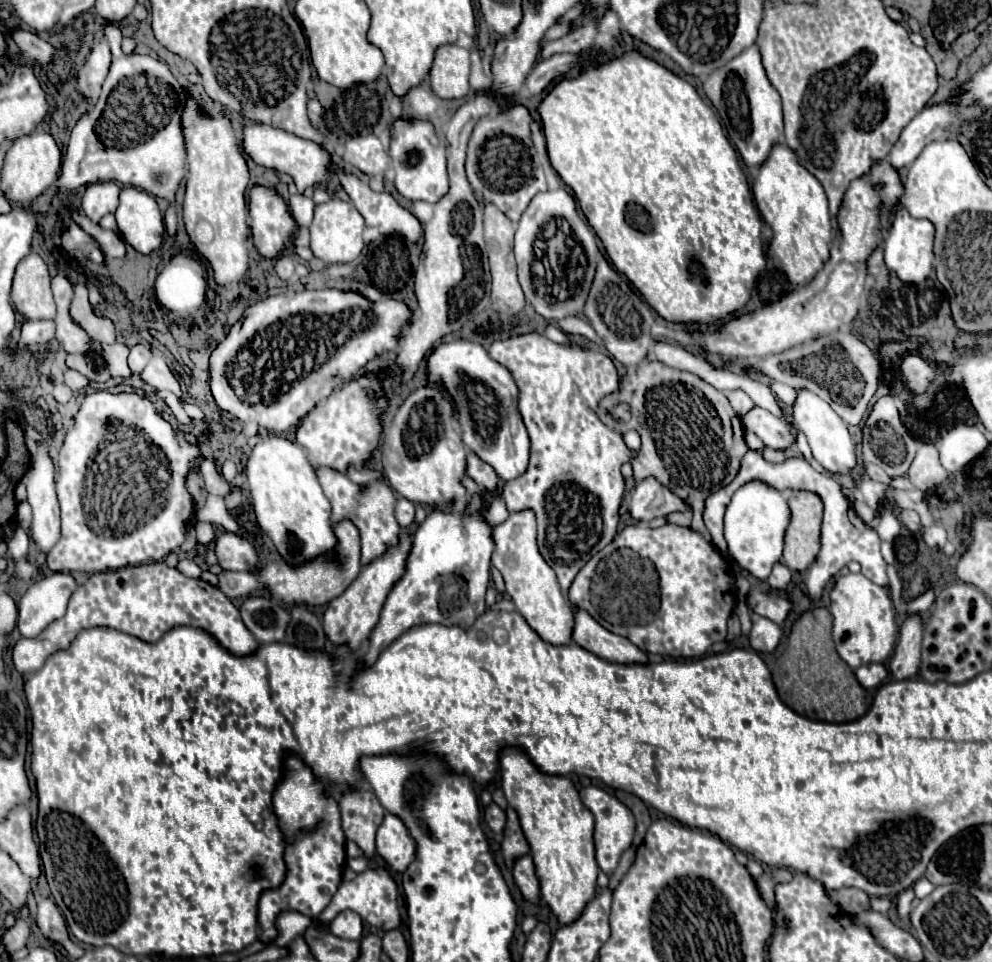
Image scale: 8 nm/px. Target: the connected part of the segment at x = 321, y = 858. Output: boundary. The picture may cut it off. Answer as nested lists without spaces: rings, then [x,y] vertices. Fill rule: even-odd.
[[[295,756],[285,760],[285,776],[273,794],[275,814],[281,830],[287,838],[285,862],[287,878],[277,890],[267,890],[259,900],[259,926],[261,940],[271,942],[275,938],[275,918],[281,910],[297,910],[305,916],[319,916],[331,902],[343,870],[345,870],[345,836],[341,830],[341,816],[337,802],[323,796],[323,784],[315,780],[311,770]]]

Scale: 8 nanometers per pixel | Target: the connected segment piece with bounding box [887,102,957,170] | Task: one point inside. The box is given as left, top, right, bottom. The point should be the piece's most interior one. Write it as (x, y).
(927, 126)

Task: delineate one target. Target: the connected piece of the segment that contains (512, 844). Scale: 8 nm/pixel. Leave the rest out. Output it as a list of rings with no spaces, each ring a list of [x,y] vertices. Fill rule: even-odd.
[[[507,808],[507,824],[505,824],[505,832],[503,832],[503,840],[501,840],[501,854],[507,862],[507,866],[513,866],[513,860],[527,854],[529,852],[529,844],[523,836],[523,830],[519,826],[519,818],[517,812],[513,808]]]

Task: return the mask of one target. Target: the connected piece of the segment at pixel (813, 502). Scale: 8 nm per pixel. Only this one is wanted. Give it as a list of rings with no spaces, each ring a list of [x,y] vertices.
[[[795,490],[787,496],[791,506],[791,524],[785,534],[783,560],[791,570],[807,570],[821,550],[821,514],[823,502],[817,494]]]

